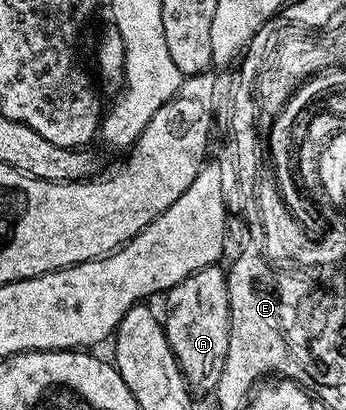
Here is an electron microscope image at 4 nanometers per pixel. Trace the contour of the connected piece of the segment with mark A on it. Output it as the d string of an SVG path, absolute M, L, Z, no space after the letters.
M219 264L208 265L190 274L168 290L168 314L163 314L164 334L184 372L184 380L193 394L211 394L220 382L222 363L230 347L230 295L228 275Z

